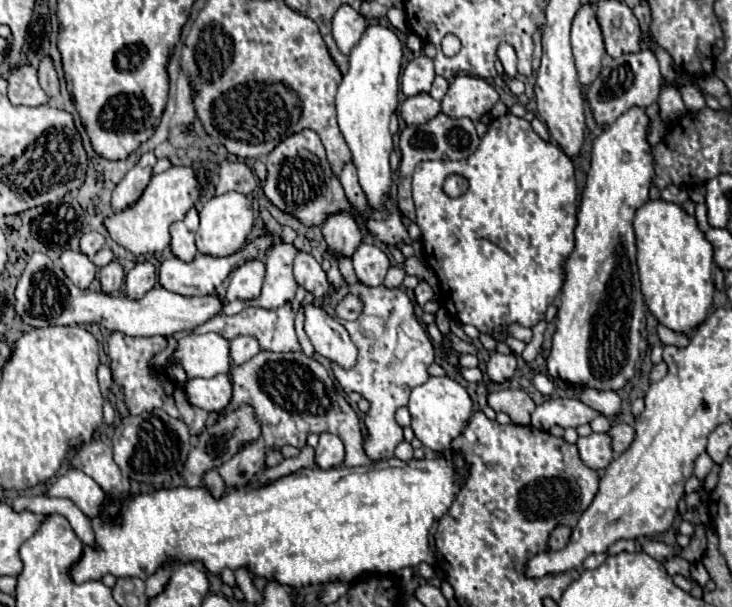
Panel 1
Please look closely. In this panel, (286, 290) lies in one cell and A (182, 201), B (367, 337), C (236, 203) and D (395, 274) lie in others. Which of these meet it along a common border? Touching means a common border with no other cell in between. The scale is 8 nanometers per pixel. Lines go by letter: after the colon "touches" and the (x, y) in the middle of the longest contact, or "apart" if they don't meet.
A: apart
B: apart
C: apart
D: apart

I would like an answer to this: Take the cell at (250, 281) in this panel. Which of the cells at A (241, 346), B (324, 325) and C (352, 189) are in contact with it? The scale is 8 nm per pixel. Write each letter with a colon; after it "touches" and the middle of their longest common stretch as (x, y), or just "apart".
A: apart
B: apart
C: apart

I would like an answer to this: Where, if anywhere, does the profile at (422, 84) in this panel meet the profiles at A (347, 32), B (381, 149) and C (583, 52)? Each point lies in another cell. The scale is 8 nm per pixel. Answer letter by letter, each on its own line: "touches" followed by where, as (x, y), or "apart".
A: apart
B: touches (398, 81)
C: apart

